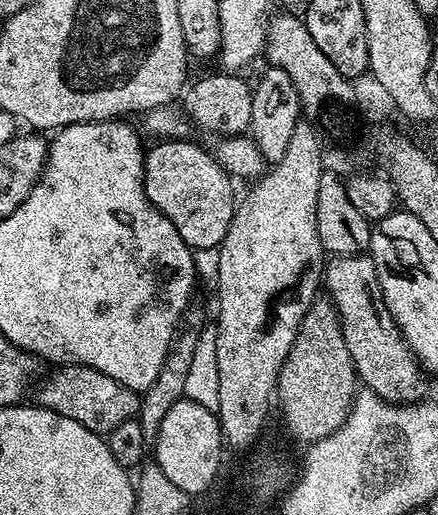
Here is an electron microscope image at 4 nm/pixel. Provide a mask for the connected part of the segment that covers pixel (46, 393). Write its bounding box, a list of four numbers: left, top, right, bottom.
[37,364,139,434]

